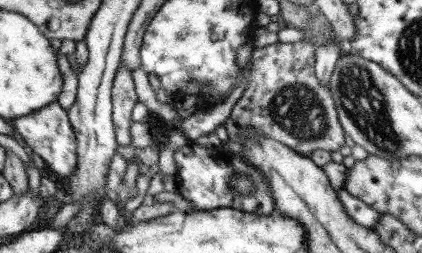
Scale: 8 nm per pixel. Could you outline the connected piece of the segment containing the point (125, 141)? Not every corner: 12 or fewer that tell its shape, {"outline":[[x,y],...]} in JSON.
{"outline":[[121,65],[114,82],[117,140],[129,146],[131,114],[139,101],[132,70]]}

